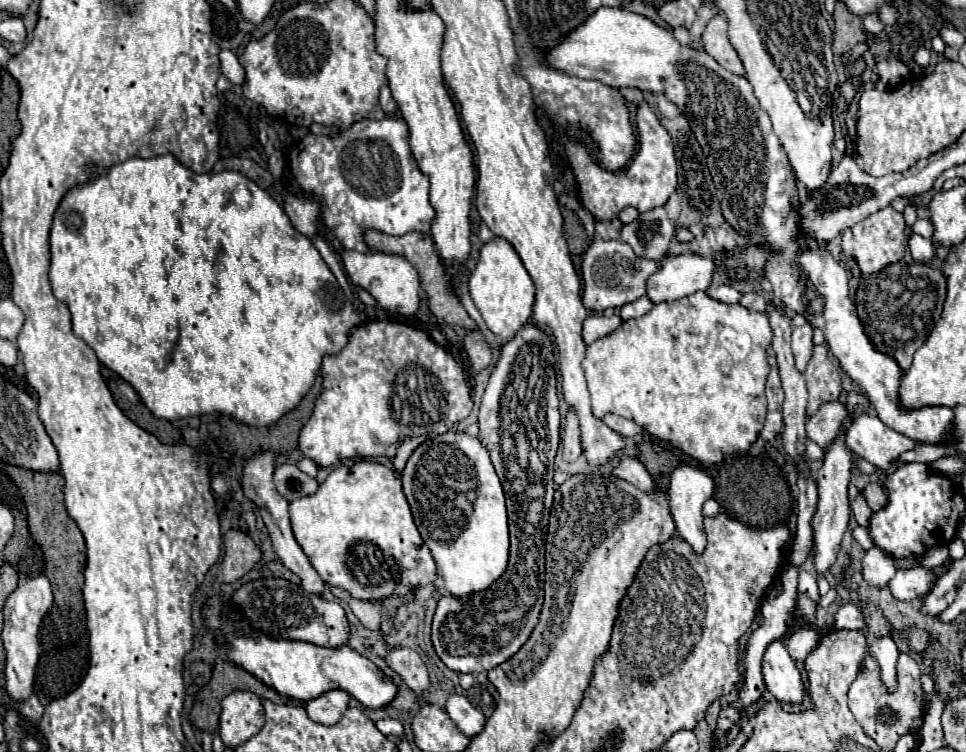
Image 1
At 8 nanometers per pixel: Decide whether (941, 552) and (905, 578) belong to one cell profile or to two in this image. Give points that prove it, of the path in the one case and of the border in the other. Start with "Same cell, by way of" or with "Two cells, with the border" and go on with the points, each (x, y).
Two cells, with the border (920, 563), (922, 565), (925, 565), (926, 567), (938, 568), (940, 565), (942, 565), (942, 563), (945, 563), (947, 560), (949, 560)

